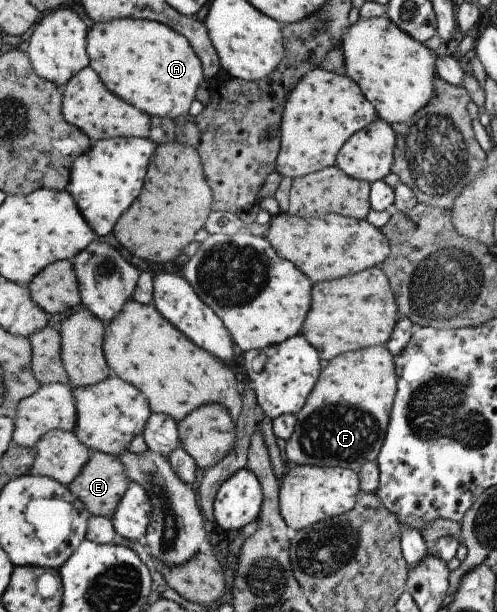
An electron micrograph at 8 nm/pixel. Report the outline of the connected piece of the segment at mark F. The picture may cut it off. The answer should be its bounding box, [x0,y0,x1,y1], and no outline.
[284,345,395,474]

